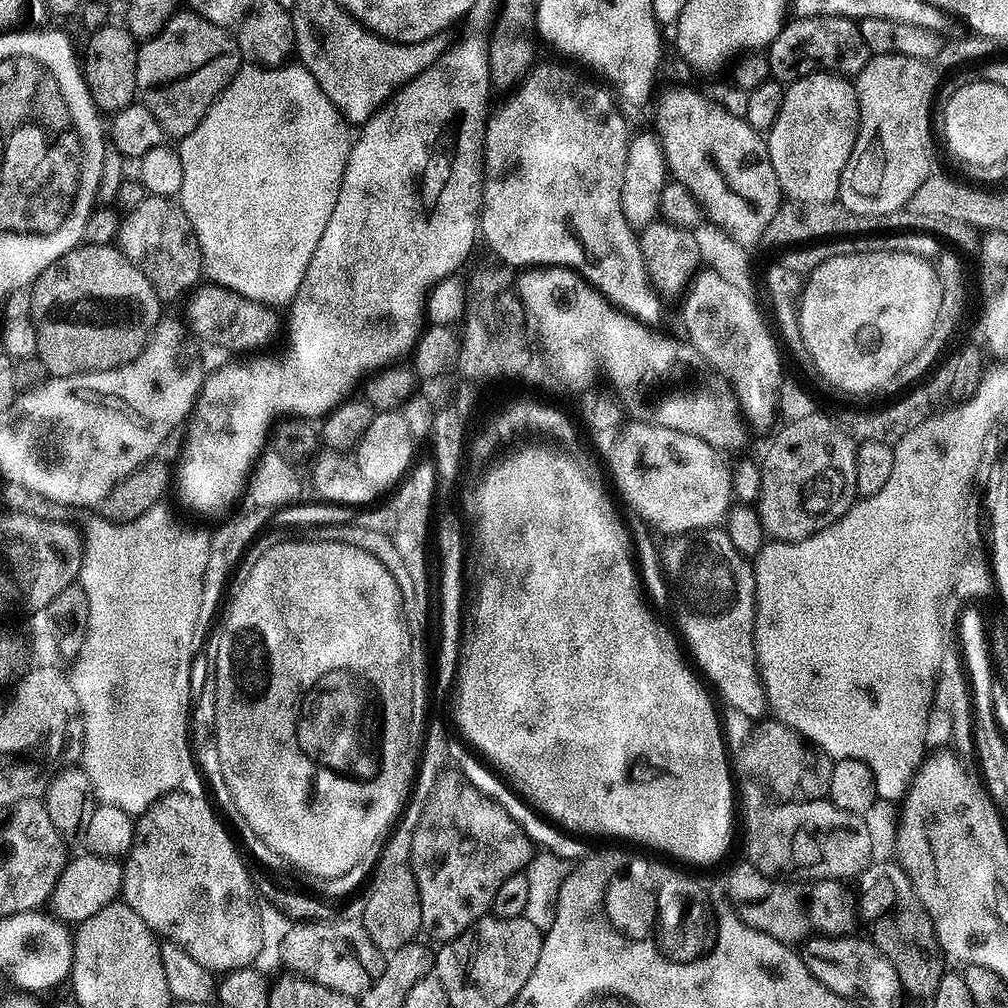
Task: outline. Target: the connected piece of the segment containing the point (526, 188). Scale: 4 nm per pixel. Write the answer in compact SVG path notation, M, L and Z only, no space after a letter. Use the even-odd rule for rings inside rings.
M537 63L528 71L528 75L515 85L511 93L513 96L509 100L502 101L497 108L495 105L491 109L488 124L484 127L484 200L480 204L479 235L483 243L485 240L505 260L501 260L505 265L516 270L528 270L533 266L555 266L560 270L571 270L583 277L592 288L598 290L609 304L632 314L635 313L636 303L643 298L644 291L650 288L650 277L640 249L637 229L633 228L626 214L622 212L622 184L626 178L626 156L630 139L628 120L620 113L621 105L617 97L603 83L595 84L594 81L579 76L574 69L567 68L572 66L564 64Z

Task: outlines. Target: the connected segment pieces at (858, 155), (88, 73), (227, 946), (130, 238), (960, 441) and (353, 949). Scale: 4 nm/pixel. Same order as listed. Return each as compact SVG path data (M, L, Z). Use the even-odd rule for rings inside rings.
M886 54L885 56L872 56L866 67L861 70L860 75L855 77L854 83L858 94L858 106L860 107L860 129L856 135L854 150L850 154L850 162L846 162L846 170L842 170L842 182L840 183L838 197L839 203L844 204L846 210L850 210L859 216L885 216L907 209L912 203L914 190L918 190L918 186L922 186L922 182L926 182L926 178L933 175L932 152L928 149L928 143L932 140L932 132L928 129L928 115L932 112L932 95L938 92L936 76L938 77L937 69L927 60L906 58L902 54Z
M109 22L102 28L95 29L88 40L88 45L82 48L82 67L84 69L84 81L94 98L96 107L104 114L115 114L121 112L126 106L137 103L138 93L136 91L136 41L128 29L119 23Z
M184 791L169 792L159 803L153 804L143 816L139 817L136 826L136 841L132 843L124 864L123 903L128 904L130 910L134 910L134 914L138 914L138 918L142 918L142 922L146 922L146 926L153 934L164 940L173 940L175 944L182 946L182 950L186 950L186 954L190 954L190 958L194 958L194 962L198 962L198 966L206 966L213 974L233 972L239 968L251 968L257 963L256 955L260 952L260 916L256 913L258 893L254 887L253 877L250 872L248 876L248 868L244 865L245 857L242 855L233 833L229 831L225 821L218 815L217 809L209 801L208 805L202 797L191 796L190 793Z
M147 196L139 206L131 208L120 221L118 247L146 278L150 278L150 286L154 286L162 302L183 301L204 276L202 250L194 226L190 226L190 218L186 218L179 203L167 196Z
M970 397L957 403L949 412L937 411L920 426L910 430L894 445L894 466L890 480L881 492L874 497L861 499L853 504L851 510L838 523L820 532L795 542L768 542L754 558L756 573L756 660L760 670L760 679L768 694L768 706L779 723L793 728L809 744L825 752L833 761L857 760L866 762L874 774L876 794L881 801L903 801L908 795L908 788L916 777L916 769L925 759L926 728L929 709L933 706L936 690L939 659L946 645L946 636L937 631L937 597L944 590L948 580L949 565L952 560L953 545L957 534L957 515L959 513L961 493L965 486L974 483L975 473L981 467L976 462L976 452L980 452L980 436L988 428L992 416L980 416L980 400Z
M313 920L296 922L284 936L280 944L280 960L285 969L297 976L305 976L307 980L318 982L318 986L326 986L343 996L358 998L374 982L384 969L385 953L370 942L370 934L366 934L363 923L351 924L348 920Z

